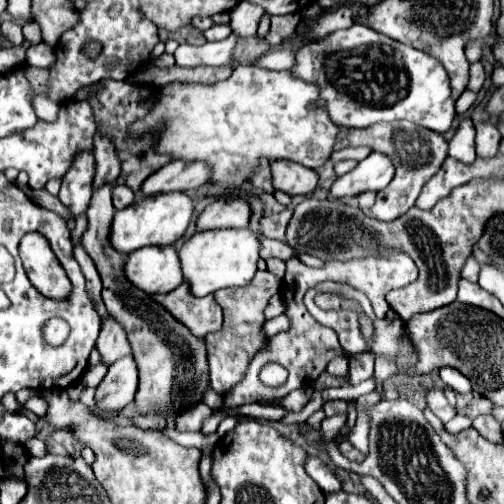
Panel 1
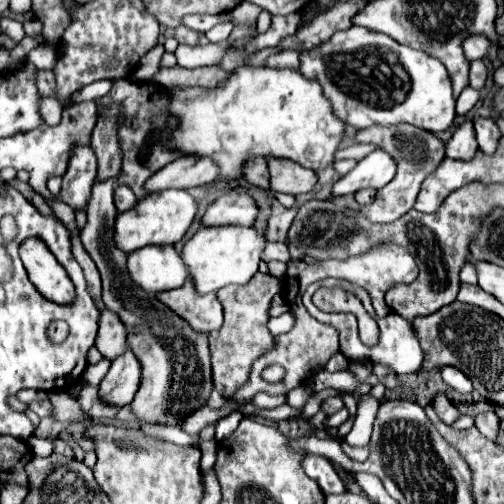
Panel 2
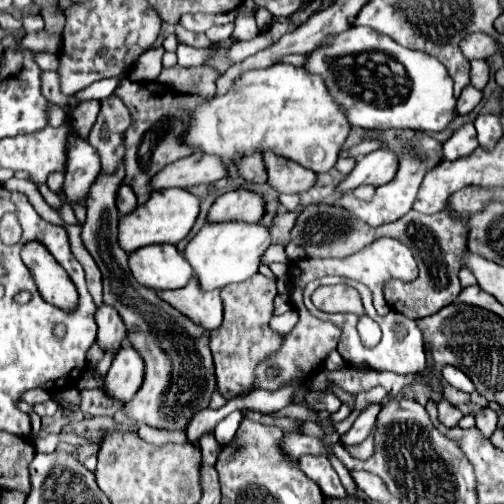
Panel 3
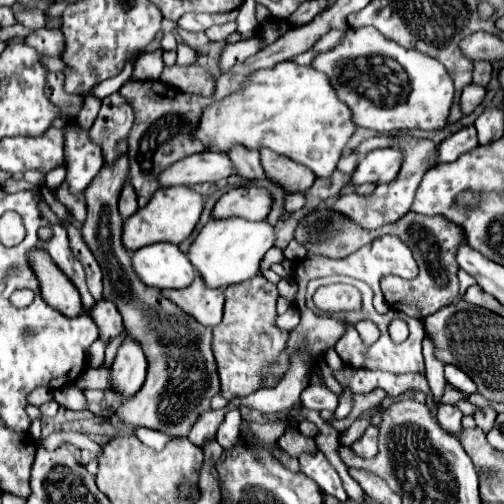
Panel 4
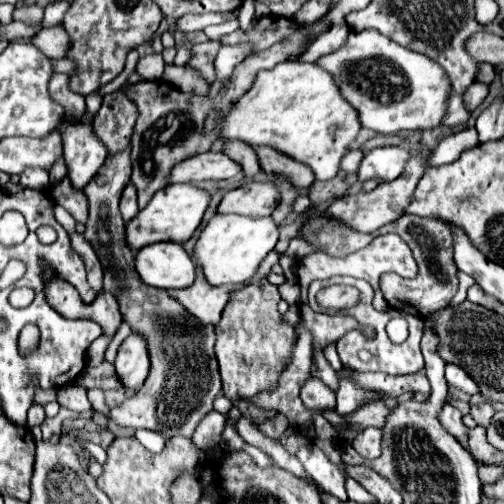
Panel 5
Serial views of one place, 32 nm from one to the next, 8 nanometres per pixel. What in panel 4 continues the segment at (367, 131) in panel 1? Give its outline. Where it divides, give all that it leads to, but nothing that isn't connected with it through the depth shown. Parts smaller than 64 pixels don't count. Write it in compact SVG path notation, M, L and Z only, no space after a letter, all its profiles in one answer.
M404 134L404 136L394 136L396 138L396 146L400 152L404 152L404 164L396 176L396 180L388 182L388 184L380 184L376 186L374 194L370 198L360 198L356 194L342 194L336 204L332 206L336 212L342 212L346 214L348 218L352 218L354 222L358 222L360 226L364 228L380 228L388 222L396 222L398 218L402 218L410 206L412 206L412 200L414 200L414 194L416 194L416 188L424 176L424 172L428 172L428 168L432 168L436 164L436 154L438 154L438 144L434 144L432 140L428 138L414 138L410 134Z

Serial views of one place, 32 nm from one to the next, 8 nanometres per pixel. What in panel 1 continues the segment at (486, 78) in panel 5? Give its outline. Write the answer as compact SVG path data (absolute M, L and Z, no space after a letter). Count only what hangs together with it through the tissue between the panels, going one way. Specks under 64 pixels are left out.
M474 62L472 66L470 66L470 82L468 82L468 90L472 90L472 92L478 92L480 88L482 88L482 84L484 84L484 66L480 64L480 62Z

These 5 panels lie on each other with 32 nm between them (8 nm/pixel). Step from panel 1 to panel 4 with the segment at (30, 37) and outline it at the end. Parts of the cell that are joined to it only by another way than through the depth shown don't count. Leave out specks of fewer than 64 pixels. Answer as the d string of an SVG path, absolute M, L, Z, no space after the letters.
M24 10L16 14L15 17L18 22L31 31L43 28L46 25L44 12L40 10Z

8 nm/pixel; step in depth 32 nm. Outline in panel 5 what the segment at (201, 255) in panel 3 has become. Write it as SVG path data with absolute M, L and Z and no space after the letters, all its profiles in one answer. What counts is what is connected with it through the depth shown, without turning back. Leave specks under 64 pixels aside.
M236 214L214 216L200 232L192 252L192 260L196 266L202 268L208 284L212 286L242 284L256 274L260 262L276 246L276 242L278 242L278 226L272 222L270 216L266 218L248 218Z

